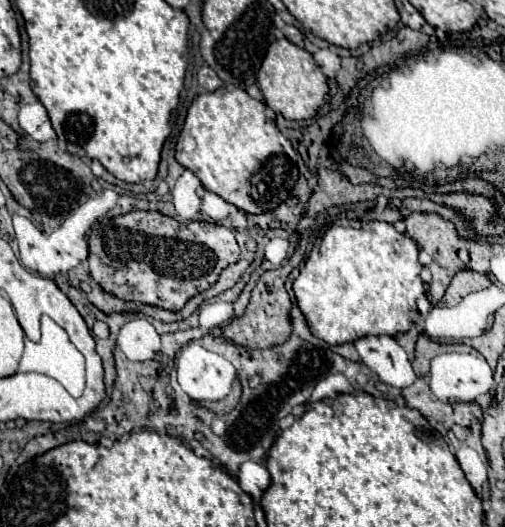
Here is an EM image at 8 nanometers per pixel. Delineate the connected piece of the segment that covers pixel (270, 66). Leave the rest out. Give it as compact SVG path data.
M284 37L270 45L270 51L266 53L266 59L262 61L262 67L258 71L258 87L264 95L266 105L288 121L314 117L328 95L328 79L316 65L314 57L306 49L290 43Z

